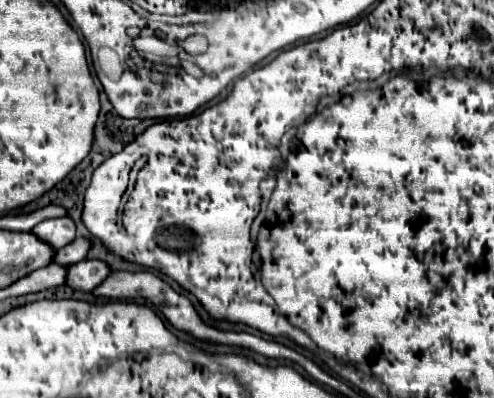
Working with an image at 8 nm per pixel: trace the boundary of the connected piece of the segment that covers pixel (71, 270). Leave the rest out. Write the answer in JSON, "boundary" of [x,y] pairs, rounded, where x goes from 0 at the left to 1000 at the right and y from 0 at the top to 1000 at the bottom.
{"boundary":[[[166,653],[166,658],[154,658],[154,663],[138,668],[134,719],[142,719],[146,729],[182,734],[219,688],[223,688],[223,678],[219,678],[219,668],[211,658],[202,658],[202,653]]]}

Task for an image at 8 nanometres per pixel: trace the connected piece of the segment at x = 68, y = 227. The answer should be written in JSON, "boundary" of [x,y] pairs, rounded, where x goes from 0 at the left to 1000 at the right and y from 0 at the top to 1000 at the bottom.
{"boundary":[[[138,543],[89,553],[89,558],[73,563],[65,583],[69,583],[85,608],[93,608],[97,618],[105,618],[109,628],[130,623],[134,613],[142,613],[142,608],[154,598],[154,568],[150,568],[150,558],[146,558]]]}

